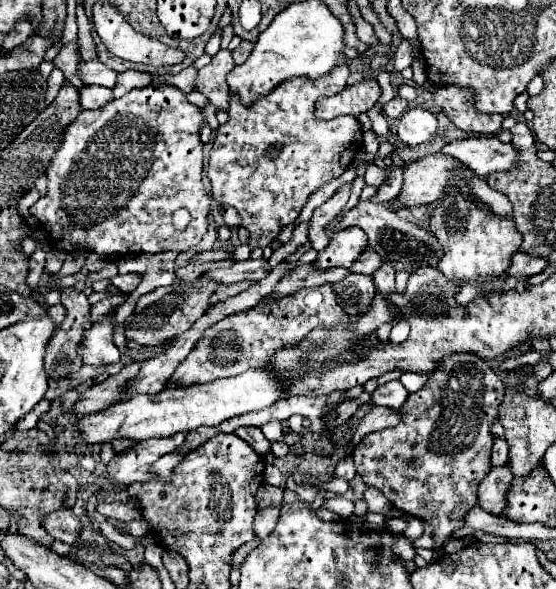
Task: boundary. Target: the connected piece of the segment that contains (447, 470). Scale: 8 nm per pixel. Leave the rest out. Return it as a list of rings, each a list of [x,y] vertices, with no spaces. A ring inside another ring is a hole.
[[[471,352],[449,354],[441,358],[439,368],[427,380],[427,384],[415,394],[409,394],[401,408],[403,420],[395,428],[367,434],[353,450],[353,462],[364,483],[381,490],[397,510],[417,516],[429,524],[433,528],[431,536],[435,540],[435,550],[447,542],[455,528],[463,526],[463,516],[477,504],[477,486],[483,480],[483,474],[487,474],[487,466],[491,466],[489,424],[497,418],[497,406],[501,398],[503,382],[489,362]],[[409,460],[413,460],[411,466],[405,464]]]

